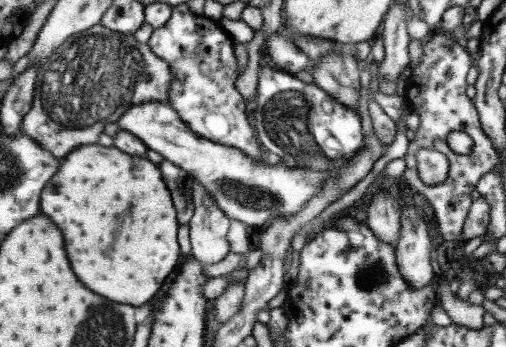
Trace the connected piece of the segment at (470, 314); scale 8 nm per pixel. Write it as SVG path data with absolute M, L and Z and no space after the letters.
M448 275L442 277L441 285L437 290L442 310L446 312L452 324L460 325L470 330L482 329L483 308L470 305L468 302L461 301L456 295L451 295L448 283L443 282L447 278Z

